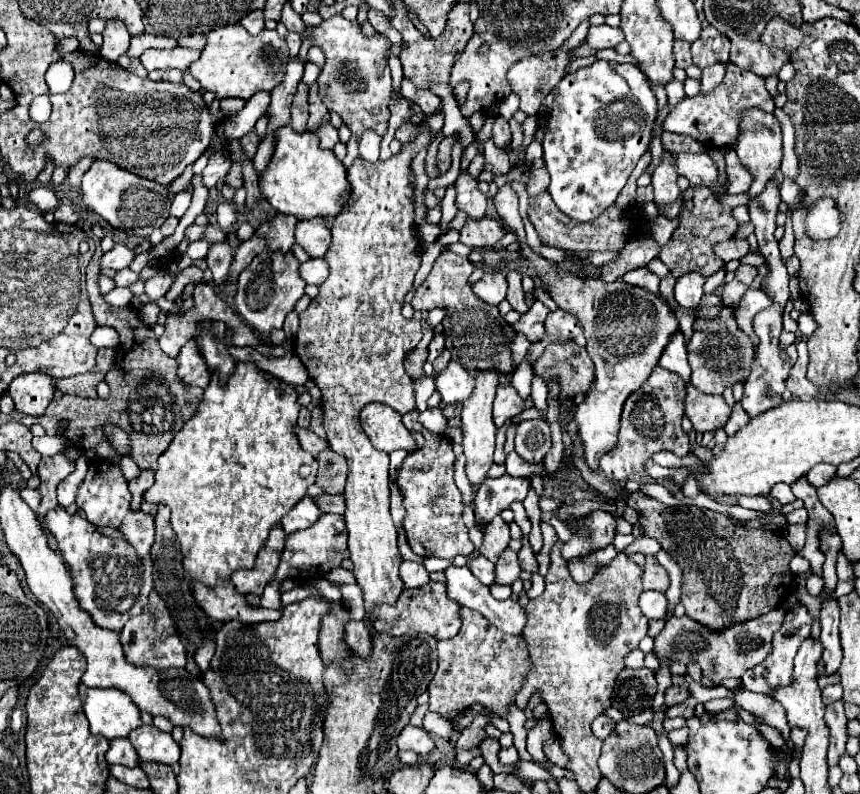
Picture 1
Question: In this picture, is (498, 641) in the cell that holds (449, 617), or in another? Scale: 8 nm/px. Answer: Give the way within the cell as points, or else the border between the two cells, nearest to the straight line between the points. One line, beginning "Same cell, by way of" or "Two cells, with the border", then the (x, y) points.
Two cells, with the border (436, 641), (454, 638), (459, 633), (459, 630), (462, 626), (462, 620), (460, 619), (460, 609), (462, 607)

